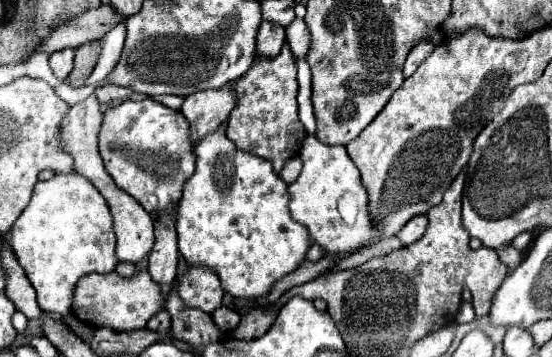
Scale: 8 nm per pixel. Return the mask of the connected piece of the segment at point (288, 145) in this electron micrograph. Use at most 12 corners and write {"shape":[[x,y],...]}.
{"shape":[[287,42],[233,86],[227,138],[279,174],[307,136]]}

